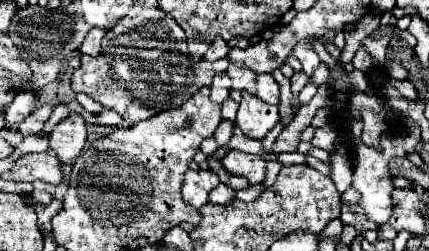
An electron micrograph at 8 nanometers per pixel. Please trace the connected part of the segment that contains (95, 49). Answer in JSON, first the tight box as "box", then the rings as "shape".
{"box":[79,29,103,55],"shape":[[[101,29],[89,31],[89,35],[85,37],[83,45],[79,47],[81,53],[87,53],[87,55],[99,55],[101,53],[101,39],[103,39],[103,35],[95,35],[95,33],[103,33],[103,31]]]}

